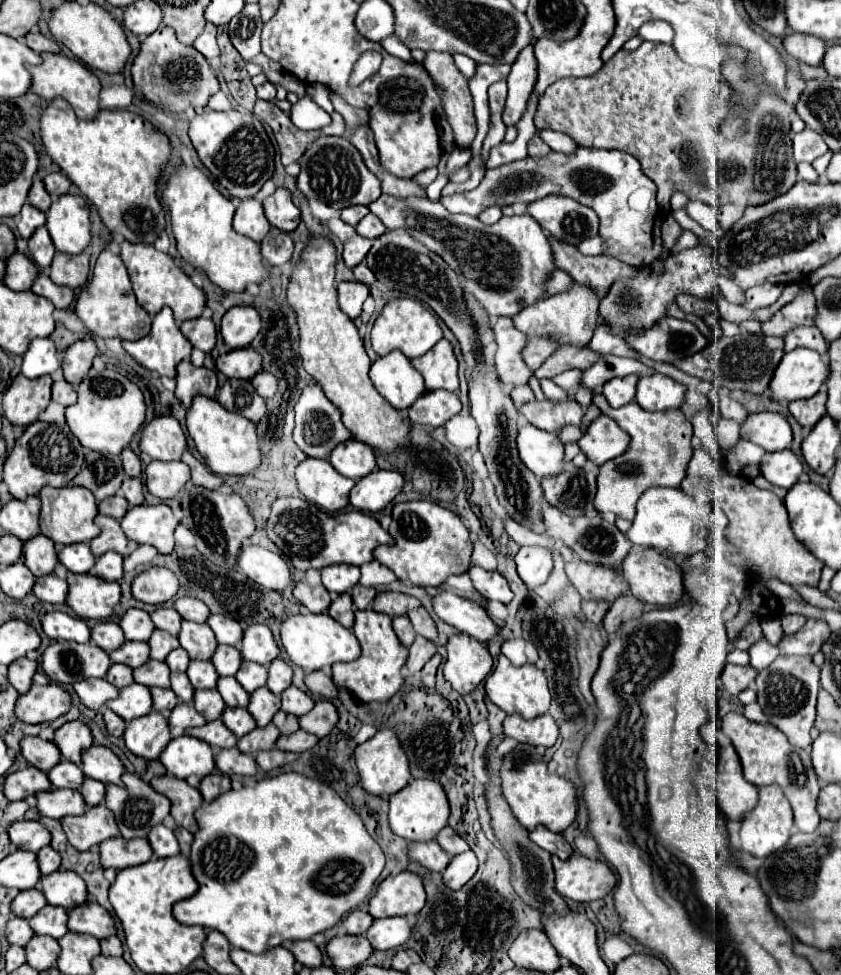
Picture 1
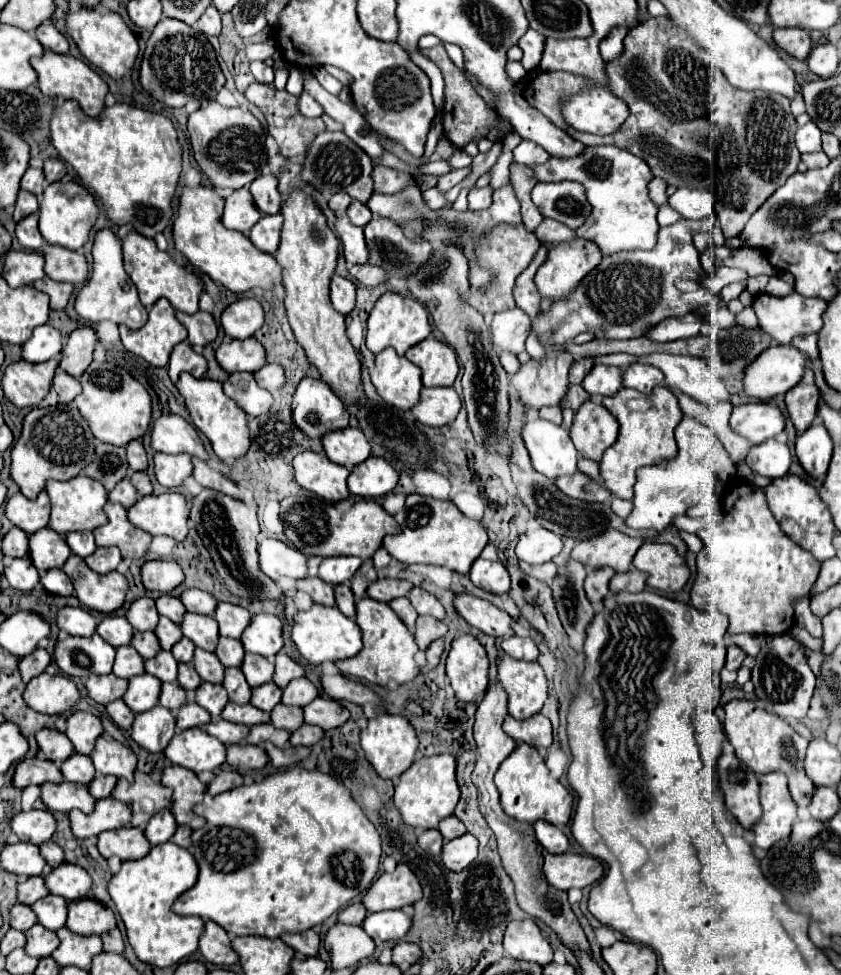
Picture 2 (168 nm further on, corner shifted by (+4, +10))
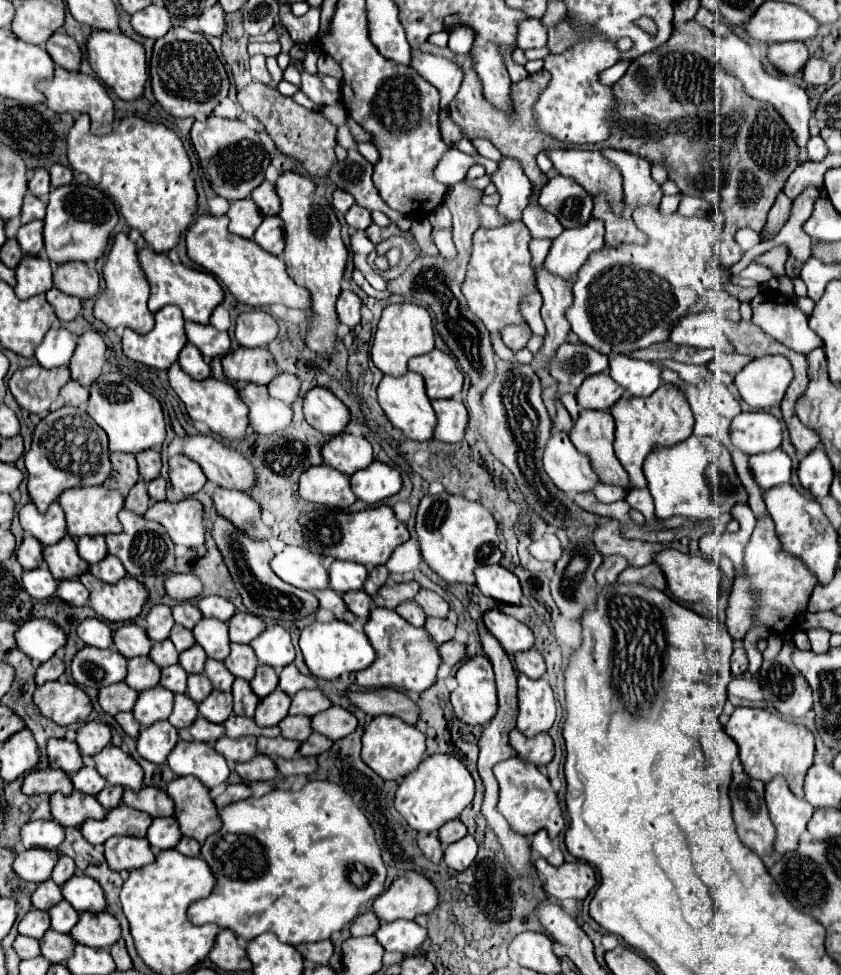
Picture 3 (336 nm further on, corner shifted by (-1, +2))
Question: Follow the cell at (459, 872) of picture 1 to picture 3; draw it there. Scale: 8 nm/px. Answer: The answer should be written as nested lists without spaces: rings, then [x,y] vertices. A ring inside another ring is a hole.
[[[465,836],[463,840],[455,842],[455,844],[449,844],[447,850],[445,850],[445,862],[453,868],[453,870],[465,870],[469,868],[469,864],[473,862],[477,854],[477,842],[473,836]]]

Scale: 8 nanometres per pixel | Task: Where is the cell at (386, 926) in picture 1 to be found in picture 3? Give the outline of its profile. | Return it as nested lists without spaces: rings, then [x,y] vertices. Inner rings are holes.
[[[395,920],[381,924],[375,938],[387,952],[413,954],[427,938],[427,928],[421,928],[411,920]]]

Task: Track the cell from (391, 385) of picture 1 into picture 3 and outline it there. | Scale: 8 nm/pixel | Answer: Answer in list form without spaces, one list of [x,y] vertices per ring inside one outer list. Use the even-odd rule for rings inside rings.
[[[407,372],[405,376],[399,376],[399,378],[383,376],[383,380],[377,388],[377,396],[379,396],[379,404],[385,410],[391,424],[395,428],[399,428],[409,440],[417,440],[417,442],[433,440],[433,430],[435,430],[435,424],[437,424],[437,416],[435,416],[435,410],[431,406],[429,396],[425,394],[425,382],[419,374]]]

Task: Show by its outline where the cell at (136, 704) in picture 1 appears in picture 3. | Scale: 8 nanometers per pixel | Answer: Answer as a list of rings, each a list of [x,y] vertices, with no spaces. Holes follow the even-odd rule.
[[[155,686],[139,694],[133,714],[141,726],[151,726],[159,720],[167,720],[171,716],[171,710],[173,710],[173,692],[163,686]]]

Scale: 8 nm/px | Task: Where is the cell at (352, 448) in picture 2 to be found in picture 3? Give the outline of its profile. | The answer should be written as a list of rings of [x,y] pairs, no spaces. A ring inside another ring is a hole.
[[[341,432],[325,442],[325,446],[321,448],[321,456],[325,464],[351,476],[353,472],[367,468],[373,462],[373,448],[363,436]]]

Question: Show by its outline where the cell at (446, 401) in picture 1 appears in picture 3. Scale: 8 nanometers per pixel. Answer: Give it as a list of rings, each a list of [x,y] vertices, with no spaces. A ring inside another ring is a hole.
[[[457,398],[449,400],[433,400],[433,408],[437,412],[437,428],[435,438],[441,442],[461,442],[467,428],[467,408]]]

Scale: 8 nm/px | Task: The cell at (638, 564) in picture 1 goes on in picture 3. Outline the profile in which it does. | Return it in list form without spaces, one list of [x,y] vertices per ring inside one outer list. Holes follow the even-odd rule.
[[[671,548],[659,552],[655,556],[655,562],[663,568],[669,590],[679,600],[703,602],[719,596],[719,588],[725,578],[719,564]]]

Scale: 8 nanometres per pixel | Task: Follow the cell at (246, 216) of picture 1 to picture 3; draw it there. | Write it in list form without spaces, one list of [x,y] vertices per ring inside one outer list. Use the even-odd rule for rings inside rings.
[[[251,198],[231,202],[227,216],[229,216],[229,232],[233,232],[241,238],[253,238],[255,230],[259,228],[259,224],[263,220],[259,206]]]

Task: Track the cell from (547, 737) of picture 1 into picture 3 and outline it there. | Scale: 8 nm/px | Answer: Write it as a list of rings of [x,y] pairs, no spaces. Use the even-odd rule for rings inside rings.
[[[513,730],[509,734],[509,744],[523,762],[531,762],[535,766],[547,766],[553,760],[553,752],[555,752],[553,740],[547,732],[527,738],[519,730]]]

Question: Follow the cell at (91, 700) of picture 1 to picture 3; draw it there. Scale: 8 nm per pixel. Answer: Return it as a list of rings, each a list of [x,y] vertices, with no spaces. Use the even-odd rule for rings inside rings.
[[[117,682],[111,686],[99,688],[99,704],[111,716],[131,710],[135,702],[137,702],[137,692],[129,688],[125,682]]]

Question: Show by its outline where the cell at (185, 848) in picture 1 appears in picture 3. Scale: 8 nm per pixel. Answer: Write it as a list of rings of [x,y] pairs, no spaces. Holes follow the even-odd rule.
[[[181,838],[181,842],[179,842],[179,846],[177,846],[177,850],[181,852],[181,854],[185,854],[185,856],[199,856],[199,852],[201,852],[201,844],[197,842],[197,840],[193,840],[193,838]]]

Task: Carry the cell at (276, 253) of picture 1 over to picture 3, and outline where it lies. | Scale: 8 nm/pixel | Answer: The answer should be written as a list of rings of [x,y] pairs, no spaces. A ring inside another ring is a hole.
[[[265,216],[261,226],[257,228],[253,240],[267,250],[269,254],[281,256],[285,248],[285,238],[283,238],[283,220],[279,216]]]

